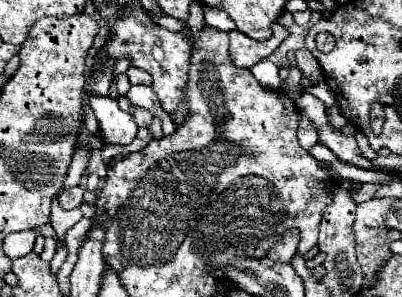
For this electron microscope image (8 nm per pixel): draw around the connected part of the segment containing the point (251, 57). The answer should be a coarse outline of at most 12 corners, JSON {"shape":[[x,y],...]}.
{"shape":[[274,23],[272,37],[254,41],[230,31],[230,59],[250,69],[266,59],[288,37]]}

